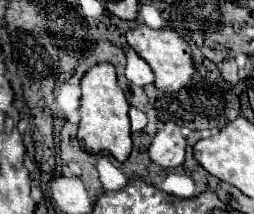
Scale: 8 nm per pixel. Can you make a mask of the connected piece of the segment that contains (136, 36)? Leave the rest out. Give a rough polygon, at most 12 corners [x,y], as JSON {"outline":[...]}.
{"outline":[[139,24],[127,44],[171,94],[195,74],[189,44]]}

